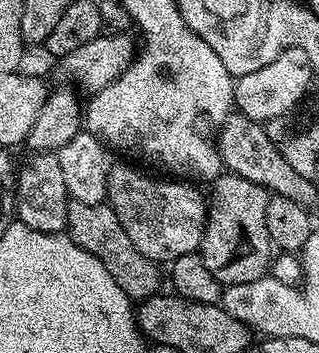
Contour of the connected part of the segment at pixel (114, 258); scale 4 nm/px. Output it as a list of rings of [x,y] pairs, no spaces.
[[[70,201],[65,232],[80,247],[84,247],[88,255],[96,255],[96,259],[108,267],[108,275],[112,275],[112,279],[116,279],[116,283],[120,283],[123,291],[135,302],[141,303],[159,292],[158,284],[164,281],[163,274],[162,277],[158,274],[159,266],[136,251],[136,243],[128,239],[128,231],[124,231],[122,220],[109,203],[93,205]]]

